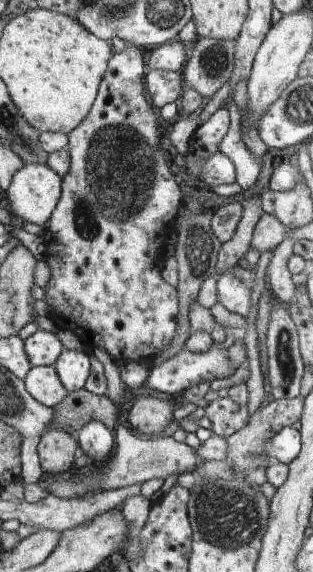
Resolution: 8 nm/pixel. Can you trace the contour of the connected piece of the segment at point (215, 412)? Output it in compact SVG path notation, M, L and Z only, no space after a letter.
M229 396L218 398L204 405L205 413L211 420L213 433L229 437L243 429L249 419L246 405L238 405Z

